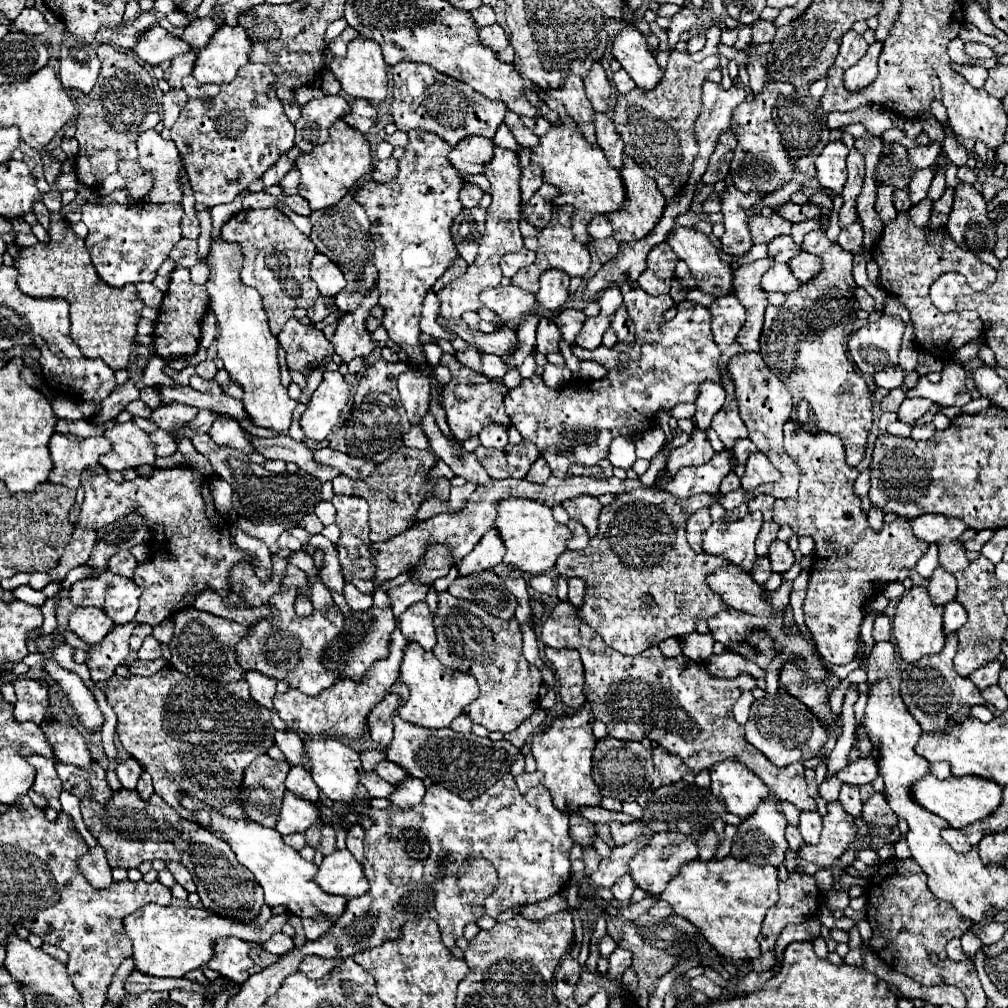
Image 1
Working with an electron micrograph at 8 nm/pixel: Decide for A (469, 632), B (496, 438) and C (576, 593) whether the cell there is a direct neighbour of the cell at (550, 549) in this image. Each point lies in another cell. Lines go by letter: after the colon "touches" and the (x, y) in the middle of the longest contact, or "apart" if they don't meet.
A: apart
B: apart
C: apart

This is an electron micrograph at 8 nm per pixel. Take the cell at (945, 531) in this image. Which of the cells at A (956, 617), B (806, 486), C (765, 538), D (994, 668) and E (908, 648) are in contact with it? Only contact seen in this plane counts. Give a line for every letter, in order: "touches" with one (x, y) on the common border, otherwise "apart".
A: apart
B: touches (915, 535)
C: apart
D: apart
E: apart

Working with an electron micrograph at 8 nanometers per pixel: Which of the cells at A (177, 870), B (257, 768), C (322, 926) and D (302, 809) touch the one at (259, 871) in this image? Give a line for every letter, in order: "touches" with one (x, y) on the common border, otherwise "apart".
A: apart
B: touches (260, 823)
C: touches (318, 918)
D: touches (278, 831)

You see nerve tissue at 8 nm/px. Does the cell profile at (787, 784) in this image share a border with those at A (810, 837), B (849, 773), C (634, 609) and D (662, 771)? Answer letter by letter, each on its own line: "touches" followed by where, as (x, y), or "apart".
A: touches (808, 810)
B: apart
C: touches (607, 643)
D: touches (679, 757)

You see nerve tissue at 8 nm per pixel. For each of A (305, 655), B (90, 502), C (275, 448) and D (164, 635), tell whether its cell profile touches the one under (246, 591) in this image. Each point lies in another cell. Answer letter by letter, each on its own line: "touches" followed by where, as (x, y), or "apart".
A: touches (274, 594)
B: touches (252, 570)
C: apart
D: apart

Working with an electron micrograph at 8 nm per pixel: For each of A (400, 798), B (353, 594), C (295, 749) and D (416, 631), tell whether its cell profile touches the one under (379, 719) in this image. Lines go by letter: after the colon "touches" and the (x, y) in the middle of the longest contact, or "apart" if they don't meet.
A: apart
B: apart
C: apart
D: apart

